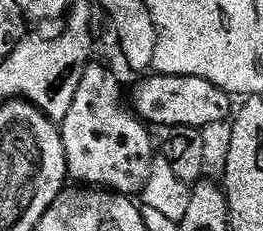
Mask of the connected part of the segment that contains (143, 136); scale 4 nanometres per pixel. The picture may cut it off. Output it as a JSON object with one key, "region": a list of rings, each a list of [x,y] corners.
{"region":[[[94,65],[86,66],[85,70],[81,72],[81,80],[79,81],[79,87],[75,89],[75,95],[71,101],[71,109],[67,109],[67,113],[59,120],[59,134],[61,137],[61,153],[65,156],[65,170],[67,172],[68,178],[73,179],[74,184],[84,185],[89,189],[100,189],[106,193],[112,193],[118,197],[133,197],[133,195],[142,190],[143,184],[146,182],[145,170],[152,165],[153,159],[152,155],[155,155],[155,147],[153,151],[153,139],[149,134],[151,134],[150,128],[145,126],[136,116],[123,104],[121,104],[121,90],[123,90],[122,84],[118,82],[116,78],[108,70],[105,71],[101,67],[93,67]]]}

